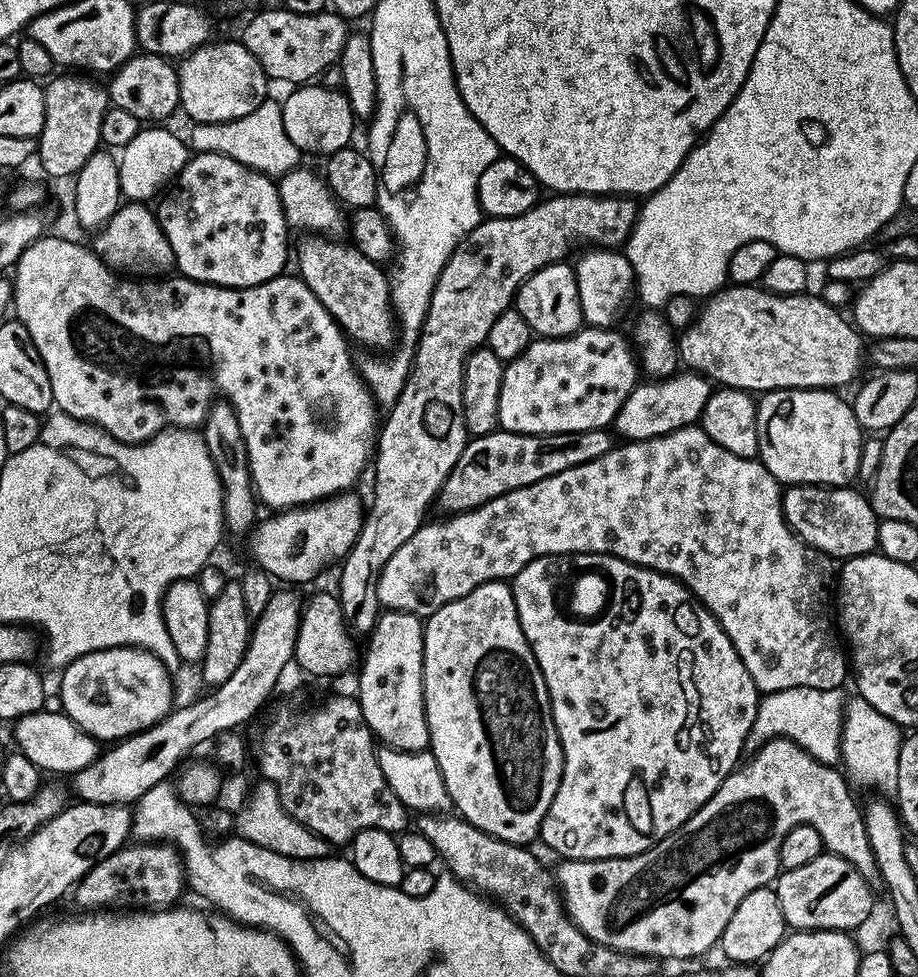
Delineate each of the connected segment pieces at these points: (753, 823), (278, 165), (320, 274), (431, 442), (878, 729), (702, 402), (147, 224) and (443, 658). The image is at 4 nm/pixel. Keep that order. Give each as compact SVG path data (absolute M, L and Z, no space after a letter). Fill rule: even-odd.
M779 738L765 740L757 748L760 749L749 760L747 757L739 767L733 770L720 783L719 790L677 832L672 832L666 838L662 838L652 848L647 848L645 852L639 852L633 856L623 856L613 860L564 860L561 863L561 868L555 869L554 875L560 895L564 901L564 908L568 912L570 919L578 926L578 930L582 930L582 934L586 938L590 938L595 944L601 944L619 952L628 952L632 956L650 956L659 958L661 961L663 961L662 959L688 960L691 956L700 956L703 952L710 951L711 948L715 949L719 945L722 930L726 930L726 922L730 922L730 917L734 915L734 910L738 910L738 902L742 902L742 898L746 898L746 894L750 894L754 890L769 887L779 877L782 871L780 866L782 838L789 830L799 824L814 826L814 830L818 830L818 834L822 838L825 849L831 855L841 856L846 862L850 862L850 866L854 866L854 870L858 870L858 874L862 874L864 880L869 882L880 880L878 862L874 858L874 850L868 841L861 805L856 805L856 800L852 797L853 789L846 783L845 777L839 771L837 771L838 773L832 772L836 770L826 771L825 765L817 762L810 753L804 751L792 740Z
M272 98L265 99L245 118L224 123L195 123L192 128L188 140L193 151L221 153L273 178L291 172L301 163L300 148L294 146L286 134L283 105L272 101Z
M308 234L301 240L304 241L294 248L294 264L296 260L297 268L295 271L300 279L306 282L306 286L310 286L314 298L318 298L322 306L326 306L326 310L336 320L340 331L349 341L357 340L358 343L365 344L368 350L384 350L380 348L388 347L391 349L398 340L398 321L392 310L389 273L381 265L363 256L351 243L339 244L336 238L329 238L324 234Z
M552 194L549 197L549 200L541 199L530 210L517 216L481 219L479 226L450 254L434 286L424 325L420 327L420 339L416 341L412 354L412 367L408 369L408 376L395 402L387 409L388 417L385 420L383 417L378 428L374 449L376 481L372 484L372 505L367 505L364 525L360 528L358 538L339 565L338 599L344 622L353 637L367 637L380 619L382 609L378 598L378 578L386 562L394 558L402 542L410 542L410 538L414 538L416 531L426 523L424 511L431 504L433 507L450 470L454 470L454 462L458 462L462 450L468 444L470 437L462 414L462 382L468 355L476 348L485 347L490 326L494 326L494 318L513 307L516 292L528 276L548 264L563 261L576 240L580 244L599 246L601 249L619 249L636 225L638 204L627 196Z
M863 702L857 703L857 708L847 713L844 730L840 737L840 754L843 771L850 777L851 783L857 789L877 788L880 792L895 793L898 786L898 754L902 743L902 728L886 714L878 714L874 706Z
M680 370L671 376L663 378L652 378L647 381L637 383L636 389L626 398L626 402L622 402L622 408L618 410L614 421L614 432L617 437L623 438L625 441L633 440L649 440L650 438L658 438L670 434L679 428L691 428L700 419L700 415L704 413L706 402L713 394L714 388L708 377L700 375L699 372L691 370Z
M125 203L109 218L107 224L95 233L95 236L94 251L96 257L117 274L127 274L132 278L164 278L171 273L168 271L173 271L176 263L174 250L170 246L166 234L161 230L160 223L156 221L156 213L151 207L147 208L144 204Z
M491 580L486 582L482 586L478 586L474 590L470 590L470 594L466 594L462 598L458 598L454 602L450 602L446 606L442 606L438 609L433 616L427 617L424 626L424 713L428 719L428 743L430 745L430 751L434 754L434 758L438 762L438 766L442 770L442 778L446 782L446 790L450 794L452 799L452 807L463 819L468 823L473 824L478 830L482 830L486 834L496 836L500 840L505 840L511 844L519 844L521 846L531 845L531 840L534 841L540 834L540 823L544 820L544 817L548 814L548 807L550 802L554 798L554 794L558 790L560 785L560 779L564 773L564 747L560 745L560 739L558 738L558 730L554 726L554 718L552 717L552 707L550 706L550 698L548 697L548 691L546 690L546 682L542 678L542 670L538 666L538 662L534 658L532 653L532 647L526 642L526 638L522 634L522 626L518 622L518 610L514 606L514 594L512 593L511 583L502 580Z

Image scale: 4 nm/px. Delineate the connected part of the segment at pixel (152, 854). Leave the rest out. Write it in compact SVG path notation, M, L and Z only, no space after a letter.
M136 842L119 848L88 871L76 885L74 897L80 910L112 910L117 906L143 906L159 910L172 906L186 892L184 861L175 848L163 842Z

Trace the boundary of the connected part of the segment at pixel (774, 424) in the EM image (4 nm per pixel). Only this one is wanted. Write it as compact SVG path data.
M780 388L776 392L765 392L759 397L756 405L756 429L758 430L758 459L761 464L774 474L774 478L780 481L781 485L819 485L830 488L851 485L852 479L857 479L860 470L860 445L862 443L862 429L856 420L856 415L851 403L843 400L840 394L832 390L809 390L806 388Z

